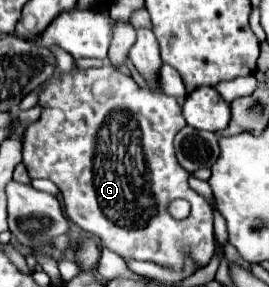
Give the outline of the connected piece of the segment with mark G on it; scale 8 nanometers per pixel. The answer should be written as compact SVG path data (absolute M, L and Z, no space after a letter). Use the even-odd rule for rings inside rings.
M52 48L52 52L56 54L56 76L52 76L48 80L48 86L46 90L40 94L40 104L44 106L44 114L40 116L38 122L30 124L24 132L24 164L28 168L28 174L30 178L46 178L46 180L52 180L58 190L62 192L64 196L64 202L66 202L66 216L70 222L74 222L76 226L80 226L84 232L96 236L100 240L100 244L116 254L120 254L122 258L132 258L132 260L150 260L150 262L156 262L156 264L162 264L162 266L172 266L174 270L180 270L180 262L184 262L186 256L192 256L196 258L196 262L200 266L206 266L210 262L210 258L214 256L214 216L212 216L212 208L210 204L206 202L206 198L202 198L198 192L194 192L190 186L188 186L188 176L190 172L184 170L180 164L178 164L178 158L176 158L176 152L174 152L174 136L180 128L186 126L186 120L182 116L182 108L180 104L176 102L176 98L172 96L166 96L162 92L156 92L152 88L140 88L130 76L122 74L120 70L114 70L110 66L102 66L102 68L90 68L90 70L78 70L74 66L74 60L68 52L60 50L60 48ZM178 198L184 198L190 202L190 216L184 218L184 220L176 220L170 216L168 212L168 204L172 200L178 200Z

